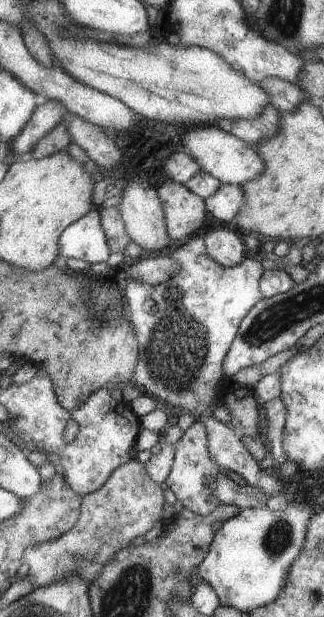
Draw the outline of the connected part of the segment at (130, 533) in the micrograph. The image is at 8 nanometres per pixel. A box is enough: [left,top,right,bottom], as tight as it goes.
[24,457,163,587]

